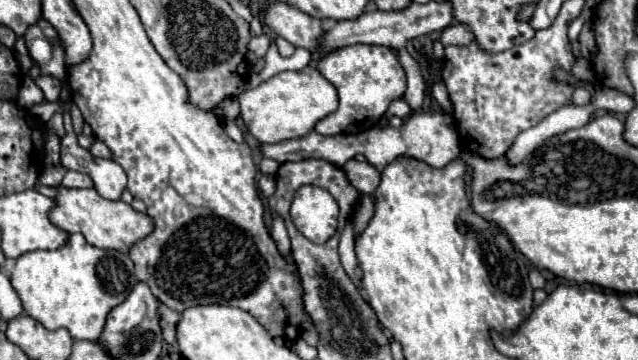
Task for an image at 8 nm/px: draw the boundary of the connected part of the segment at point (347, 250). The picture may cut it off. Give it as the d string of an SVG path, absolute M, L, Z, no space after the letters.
M352 220L346 222L342 236L340 236L340 260L342 260L344 270L350 274L350 278L354 282L360 282L362 274L356 266L356 256L354 256L354 224L352 224Z

